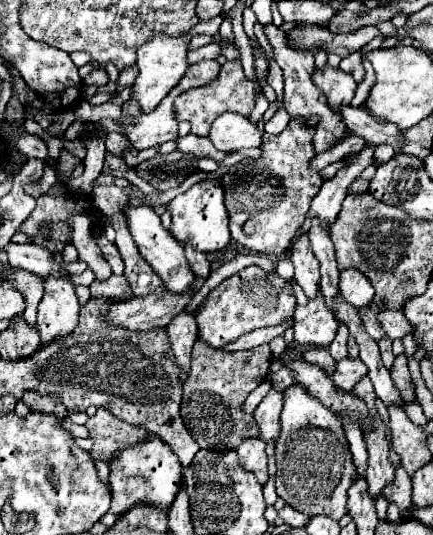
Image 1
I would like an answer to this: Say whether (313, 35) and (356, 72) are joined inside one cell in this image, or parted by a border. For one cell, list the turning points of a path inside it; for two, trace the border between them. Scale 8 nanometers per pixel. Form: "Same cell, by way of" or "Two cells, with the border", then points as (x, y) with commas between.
Two cells, with the border (341, 58), (347, 57), (348, 55), (350, 55), (350, 53), (353, 53), (354, 51), (361, 50)

